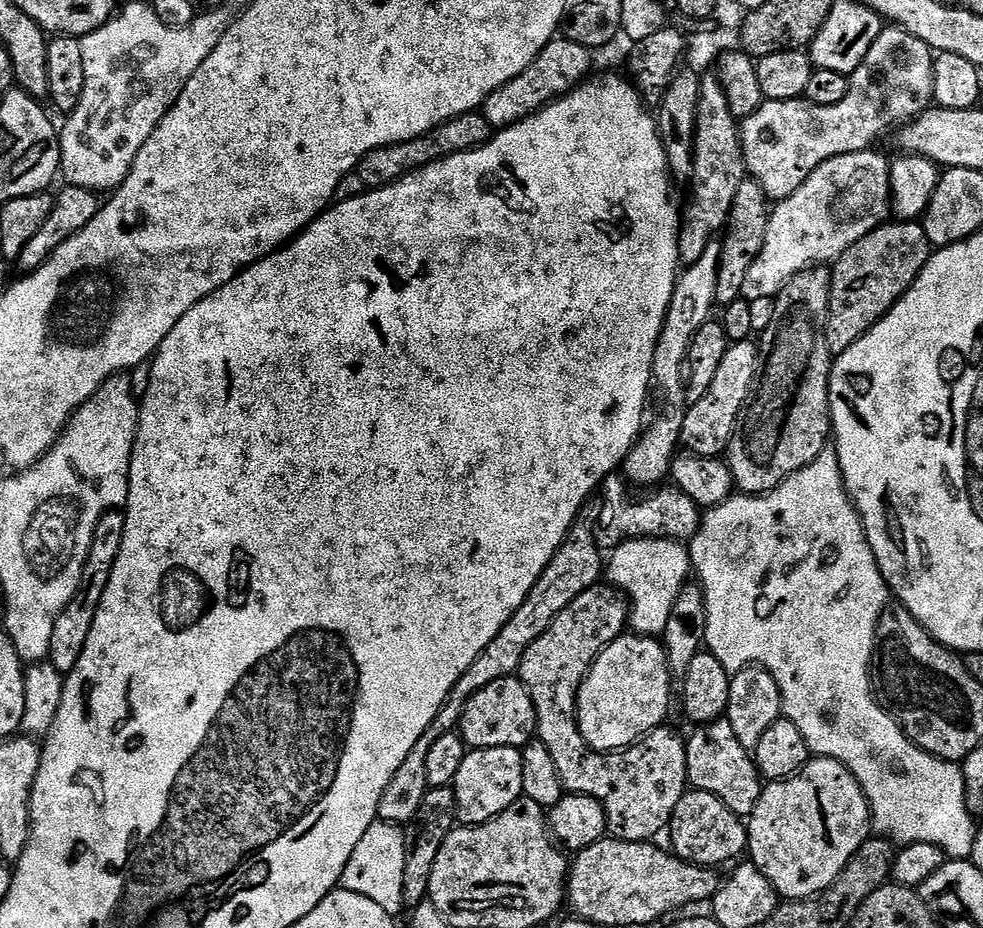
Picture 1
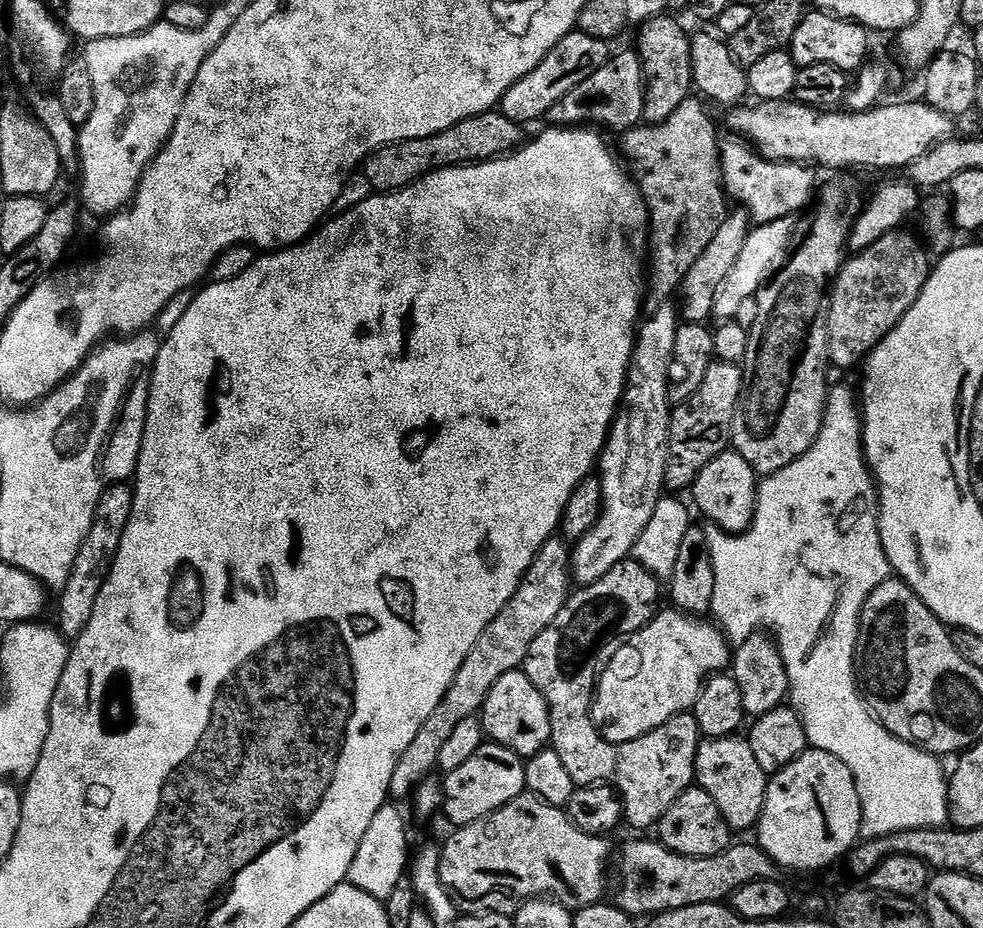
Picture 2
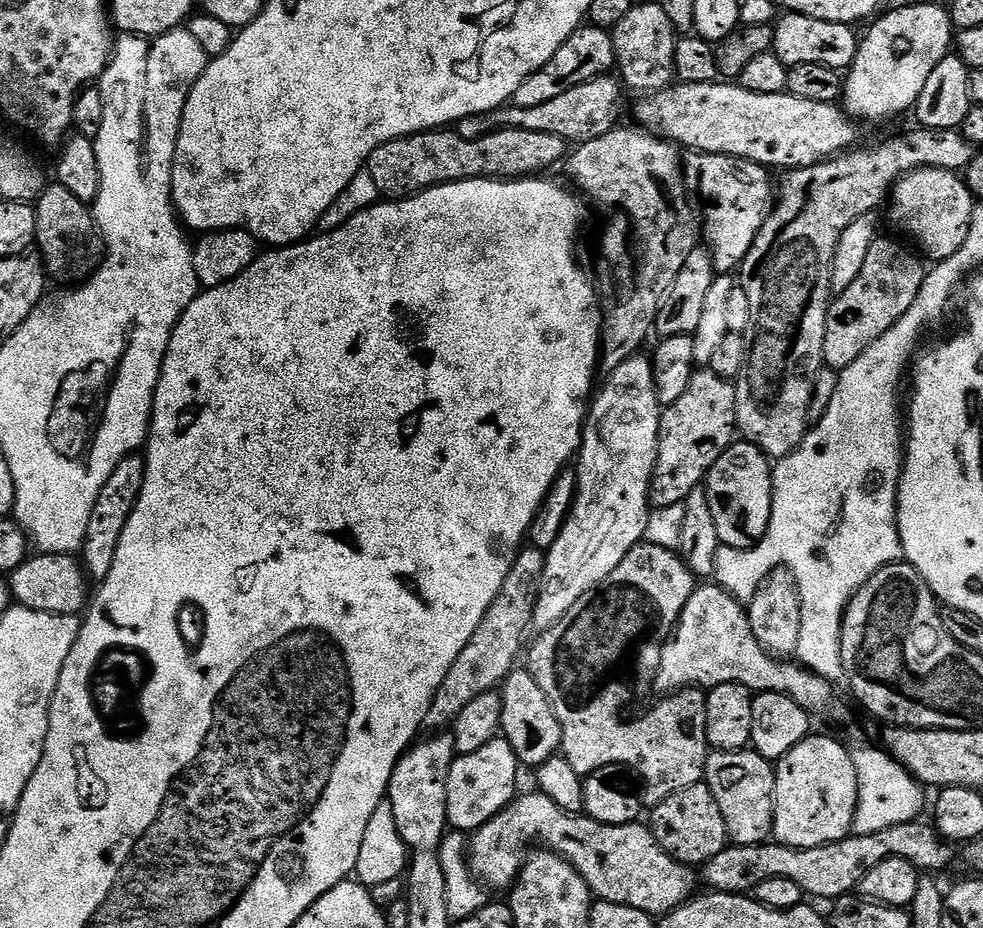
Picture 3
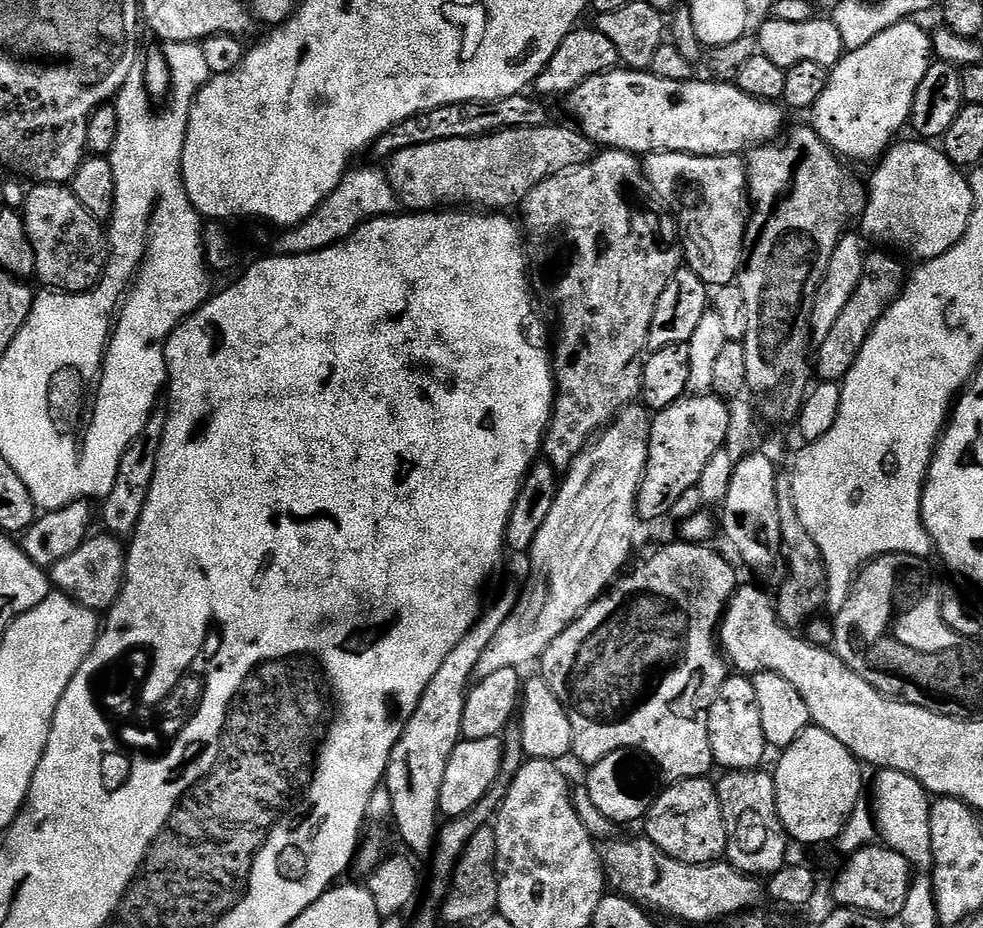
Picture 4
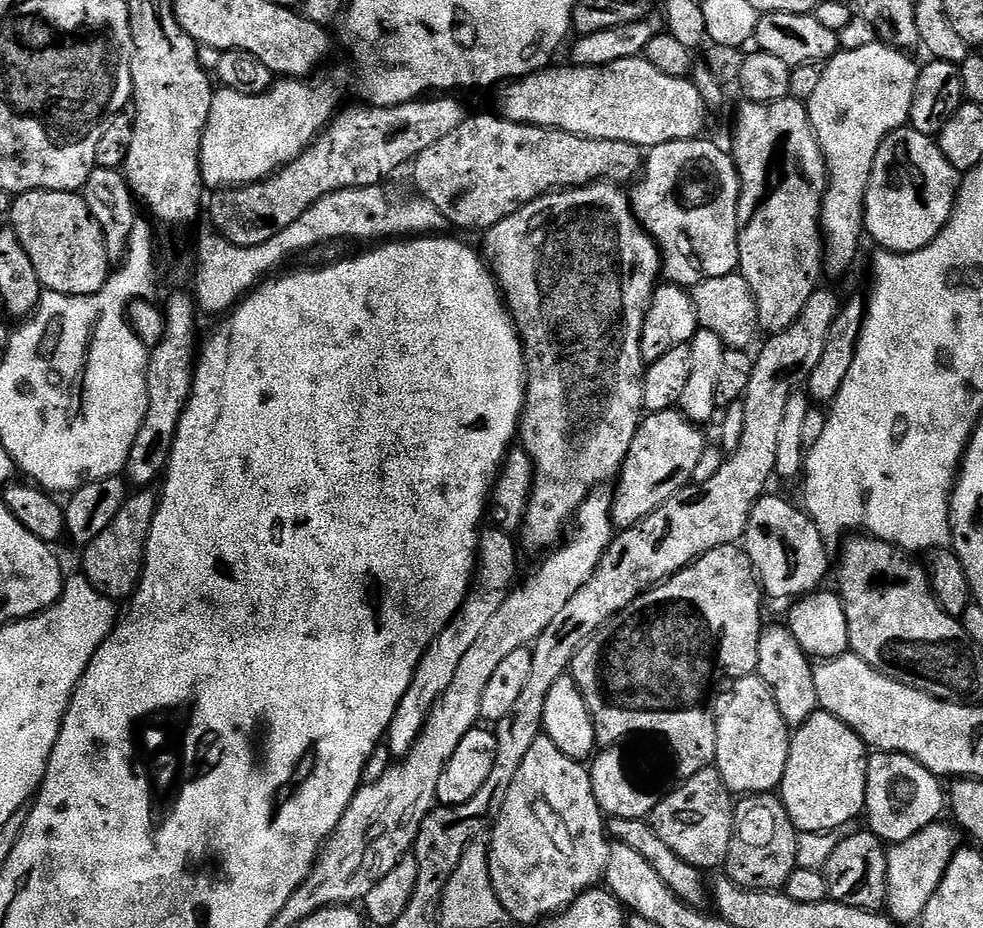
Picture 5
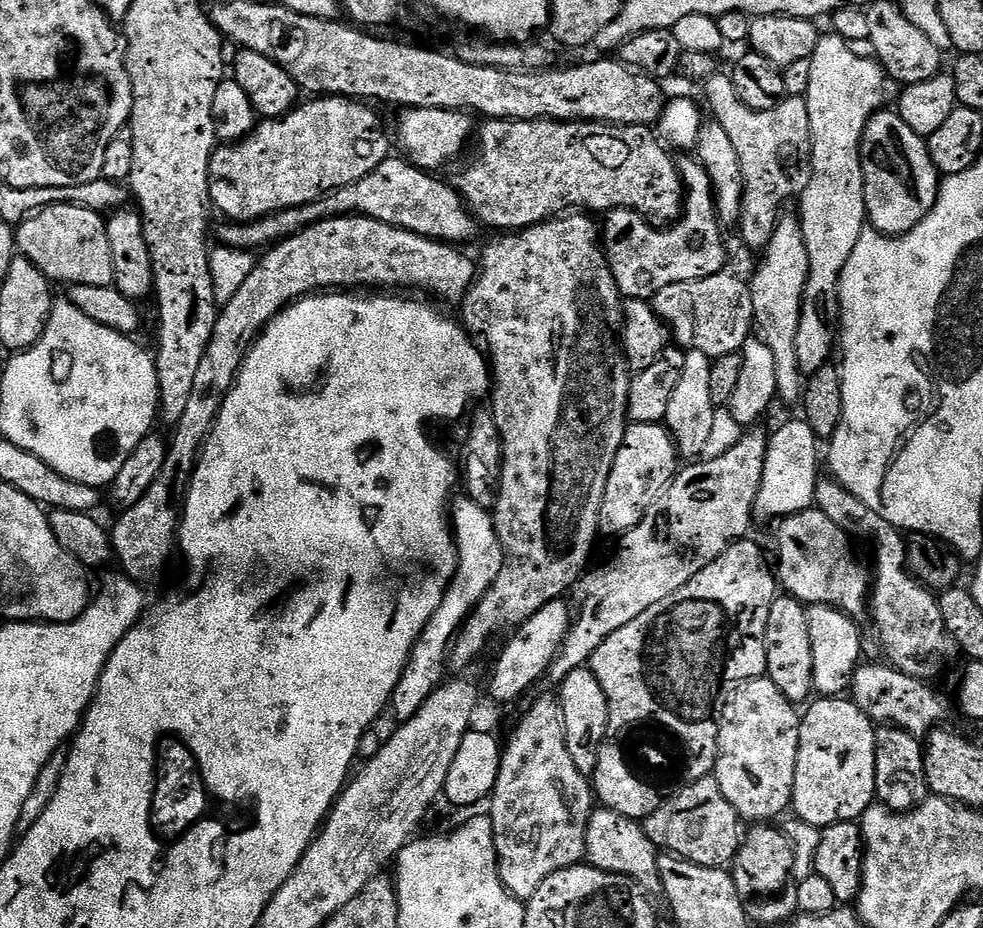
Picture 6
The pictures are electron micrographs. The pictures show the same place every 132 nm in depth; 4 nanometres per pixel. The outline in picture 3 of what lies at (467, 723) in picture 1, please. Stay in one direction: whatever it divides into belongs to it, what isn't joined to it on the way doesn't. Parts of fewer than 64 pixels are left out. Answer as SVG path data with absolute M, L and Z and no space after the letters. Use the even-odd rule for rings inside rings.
M513 670L502 685L504 697L502 708L503 739L510 742L517 760L521 765L539 766L561 751L562 730L558 718L552 709L552 703L542 694L542 686L526 670Z

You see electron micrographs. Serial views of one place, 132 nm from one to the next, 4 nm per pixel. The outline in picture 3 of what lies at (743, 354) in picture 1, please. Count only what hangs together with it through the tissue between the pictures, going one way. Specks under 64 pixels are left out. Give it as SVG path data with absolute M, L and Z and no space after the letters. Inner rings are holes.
M698 370L678 402L660 413L660 441L656 469L648 498L652 508L683 504L688 495L707 481L708 471L737 439L736 385L710 370Z

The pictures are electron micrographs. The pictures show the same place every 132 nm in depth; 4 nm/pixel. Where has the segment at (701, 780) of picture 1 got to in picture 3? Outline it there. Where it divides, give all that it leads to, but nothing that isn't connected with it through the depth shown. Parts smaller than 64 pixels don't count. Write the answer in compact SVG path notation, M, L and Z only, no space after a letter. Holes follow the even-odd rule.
M754 750L743 752L713 751L704 767L704 780L726 818L726 830L732 844L754 846L765 843L773 835L772 823L776 809L776 769Z

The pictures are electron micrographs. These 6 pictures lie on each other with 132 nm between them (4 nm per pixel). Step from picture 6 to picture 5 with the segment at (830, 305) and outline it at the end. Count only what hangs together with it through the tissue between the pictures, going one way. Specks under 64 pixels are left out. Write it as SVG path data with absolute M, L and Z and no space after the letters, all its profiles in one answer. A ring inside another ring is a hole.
M871 42L861 48L837 51L822 67L822 79L814 89L814 94L806 101L808 117L817 142L824 155L824 167L828 169L828 189L824 191L824 201L820 211L820 230L824 242L823 271L832 276L844 276L852 268L856 255L860 252L860 239L865 239L864 203L870 182L870 170L878 154L878 146L894 130L909 123L914 102L914 86L918 82L921 65L911 60L907 51L892 48L889 44Z

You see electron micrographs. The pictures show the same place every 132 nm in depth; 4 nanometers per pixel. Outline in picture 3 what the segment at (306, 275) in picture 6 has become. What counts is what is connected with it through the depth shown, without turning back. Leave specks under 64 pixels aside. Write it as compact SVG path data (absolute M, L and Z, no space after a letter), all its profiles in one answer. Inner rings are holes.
M36 554L10 574L10 596L21 608L75 616L85 611L90 600L89 577L81 561L68 554Z

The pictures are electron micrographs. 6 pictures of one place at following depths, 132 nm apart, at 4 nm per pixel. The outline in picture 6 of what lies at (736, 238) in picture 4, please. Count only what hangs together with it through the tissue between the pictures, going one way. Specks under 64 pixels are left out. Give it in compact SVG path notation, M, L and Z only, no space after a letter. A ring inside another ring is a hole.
M695 158L680 160L678 164L680 178L684 182L684 211L678 220L673 220L667 226L657 226L649 222L639 212L631 208L613 208L602 220L602 247L608 257L608 265L612 268L614 282L618 286L621 297L630 300L651 301L666 286L674 286L678 282L694 282L702 278L710 278L714 274L725 271L728 252L724 249L724 232L722 221L716 213L716 196L712 192L710 174Z

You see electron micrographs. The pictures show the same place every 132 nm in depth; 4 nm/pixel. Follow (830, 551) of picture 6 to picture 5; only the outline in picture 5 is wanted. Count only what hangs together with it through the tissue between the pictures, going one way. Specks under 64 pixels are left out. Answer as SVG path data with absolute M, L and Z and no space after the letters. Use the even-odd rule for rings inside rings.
M772 495L761 496L750 510L742 547L748 553L761 589L776 600L791 601L814 593L823 585L820 583L828 572L830 548L807 511L796 509L790 501Z

